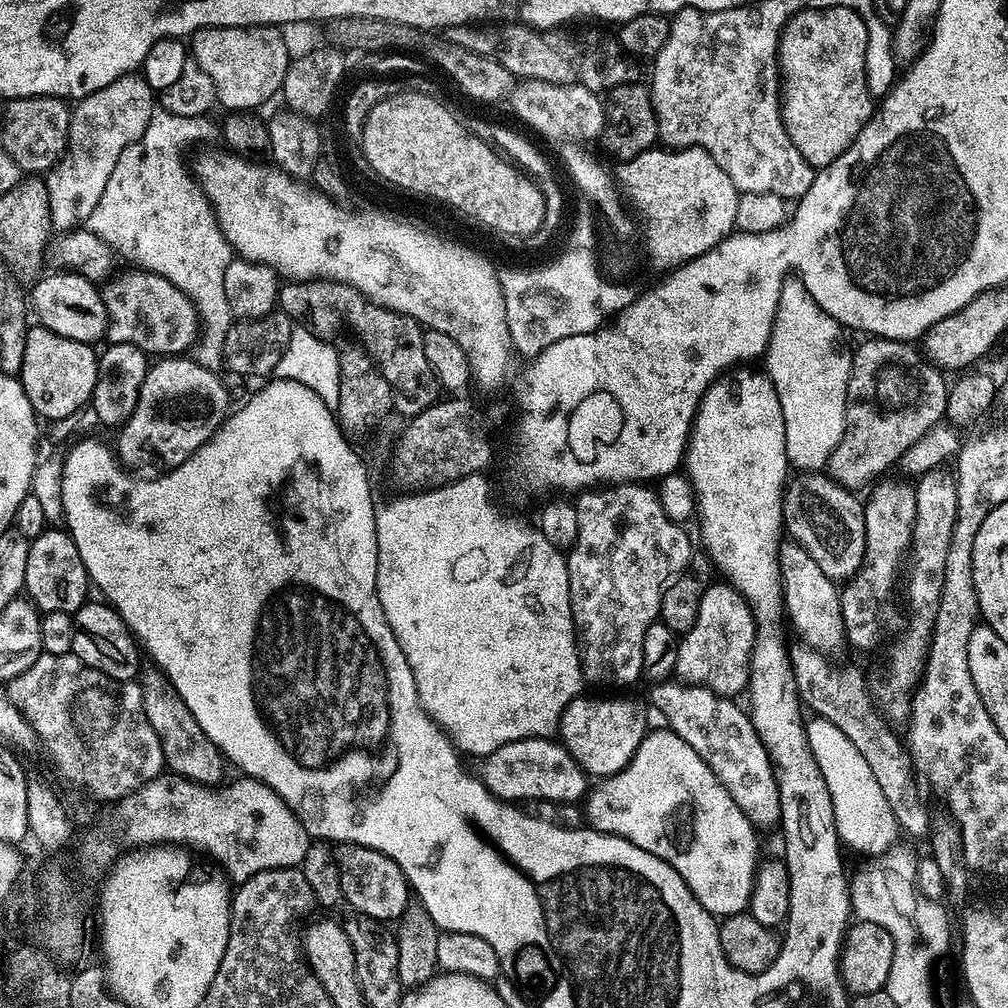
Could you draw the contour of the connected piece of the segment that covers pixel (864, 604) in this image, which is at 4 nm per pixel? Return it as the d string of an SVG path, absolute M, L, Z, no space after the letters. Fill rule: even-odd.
M881 479L871 485L868 500L863 501L862 511L864 513L864 557L860 563L860 569L855 576L851 577L839 589L840 609L844 619L844 630L846 640L849 645L856 648L864 648L871 642L876 628L872 623L876 620L876 615L880 612L880 600L884 599L888 591L892 588L892 582L896 576L896 566L900 558L905 557L912 540L912 526L914 524L914 514L916 513L916 490L911 483L907 484L904 480Z

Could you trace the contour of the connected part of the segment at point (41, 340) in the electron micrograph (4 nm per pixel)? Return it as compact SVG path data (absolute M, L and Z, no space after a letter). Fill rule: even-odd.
M43 326L29 327L18 379L37 417L45 416L45 421L51 422L79 413L83 404L85 407L91 401L97 378L98 352L93 345L62 338L62 334Z

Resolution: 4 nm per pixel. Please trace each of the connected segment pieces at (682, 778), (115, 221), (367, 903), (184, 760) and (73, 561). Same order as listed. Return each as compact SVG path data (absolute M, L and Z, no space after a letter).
M660 726L657 732L645 731L642 742L632 760L621 772L605 775L600 785L587 793L582 804L587 827L595 828L608 836L621 836L634 846L662 858L686 882L686 886L698 898L707 912L717 918L737 916L748 907L752 893L752 877L755 875L757 829L738 810L738 804L718 782L710 766L691 746L686 746L682 738L667 726Z
M156 110L146 126L145 133L132 145L126 146L118 158L102 198L86 221L86 227L89 232L102 238L102 242L109 244L117 257L125 256L132 263L129 265L174 282L174 286L178 286L178 290L186 294L198 317L198 339L194 344L194 359L197 364L216 366L223 361L226 334L234 323L230 302L226 302L226 266L230 266L234 253L226 242L216 221L216 215L200 185L189 171L187 173L184 170L184 147L191 140L206 139L212 132L209 122L208 116L183 116Z
M345 844L339 850L338 869L343 903L348 903L356 913L369 916L372 920L399 921L410 903L410 887L402 869L386 854L361 844Z
M156 666L145 667L139 673L138 683L142 694L142 706L146 710L146 718L150 726L154 726L154 734L158 734L158 742L162 746L164 763L167 771L175 772L178 776L185 776L195 784L216 786L225 779L224 768L226 761L214 742L210 742L208 735L198 726L194 714L182 702L168 677Z
M46 528L38 537L31 539L24 590L41 613L74 614L87 601L88 588L88 571L72 536L65 529Z

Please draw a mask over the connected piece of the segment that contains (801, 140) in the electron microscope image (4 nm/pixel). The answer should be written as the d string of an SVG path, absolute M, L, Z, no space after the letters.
M803 8L780 32L780 116L798 154L814 170L839 158L874 111L866 82L866 22L849 8Z

